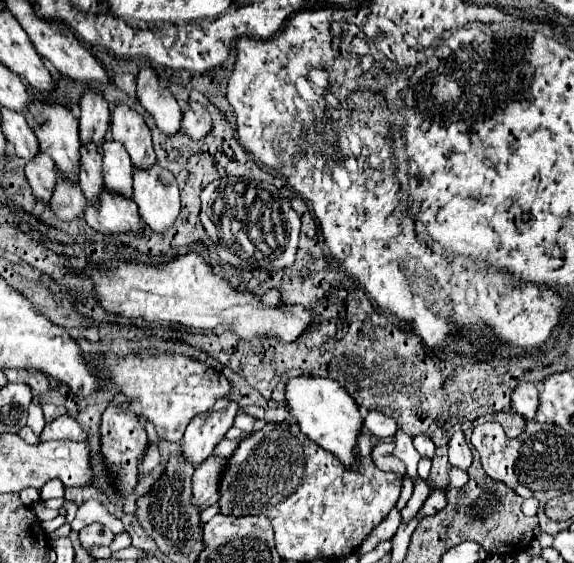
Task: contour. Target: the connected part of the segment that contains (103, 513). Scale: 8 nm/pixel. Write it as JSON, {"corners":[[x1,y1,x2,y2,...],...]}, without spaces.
{"corners":[[87,500,87,502,79,504,77,516,75,516,75,520,71,522,71,528,73,528,75,532,79,532,83,526,89,526,89,524,93,524,93,522,99,522,99,524,103,524,103,526,109,526,115,534,123,532,121,520,119,520,119,518,113,518,113,514,111,514,101,502,97,502,97,500]]}

